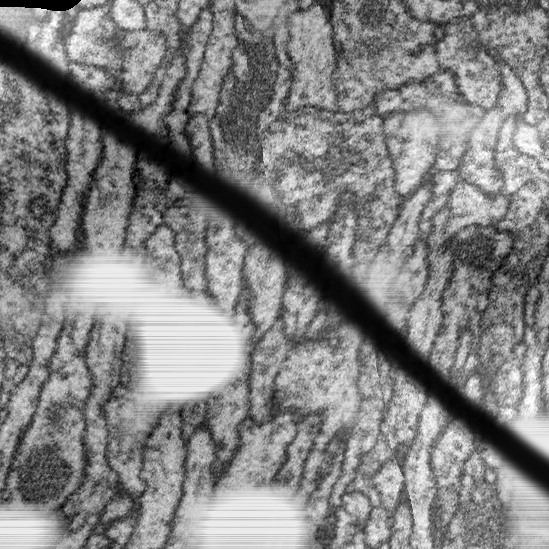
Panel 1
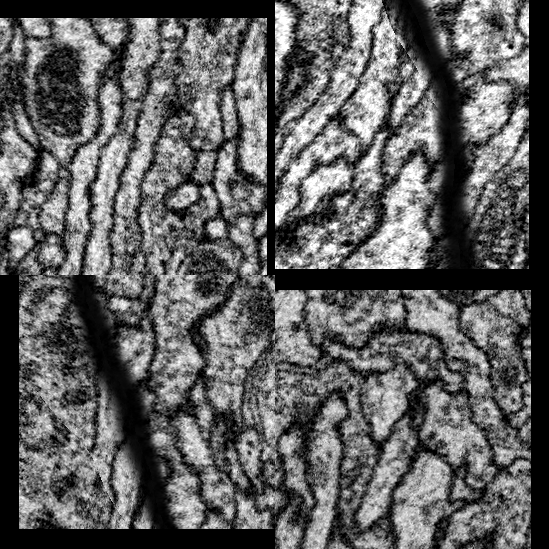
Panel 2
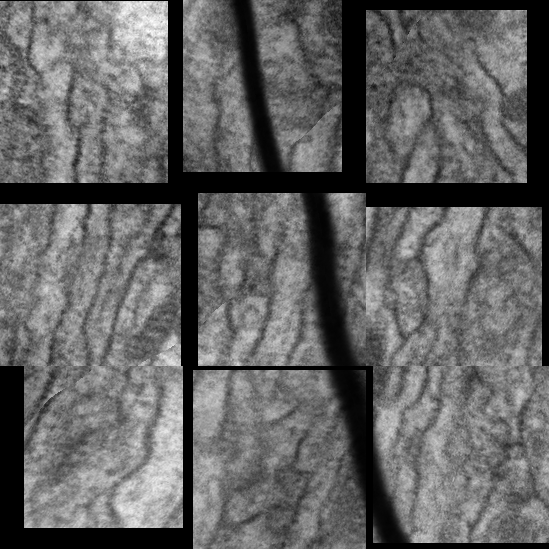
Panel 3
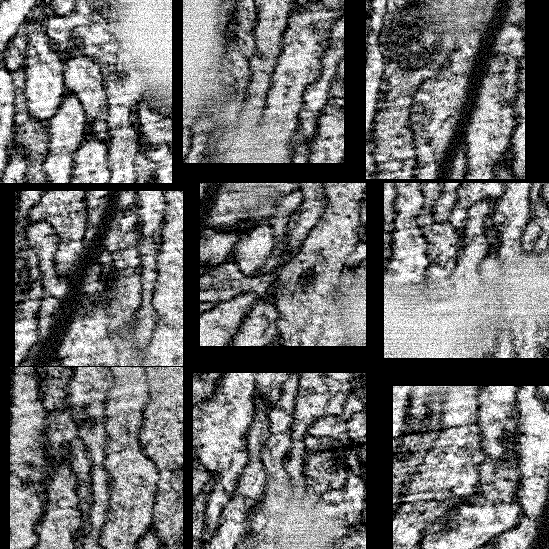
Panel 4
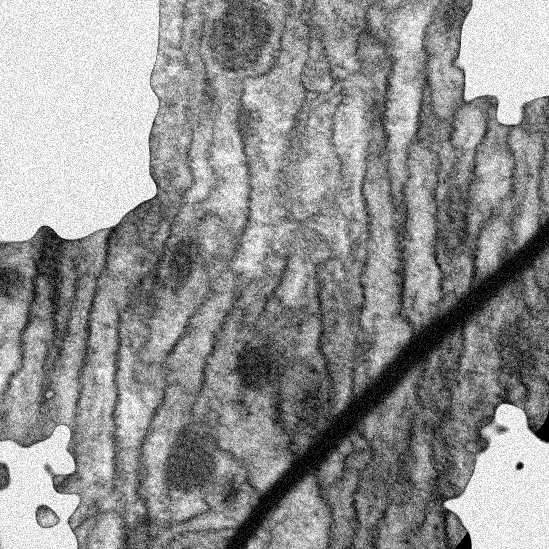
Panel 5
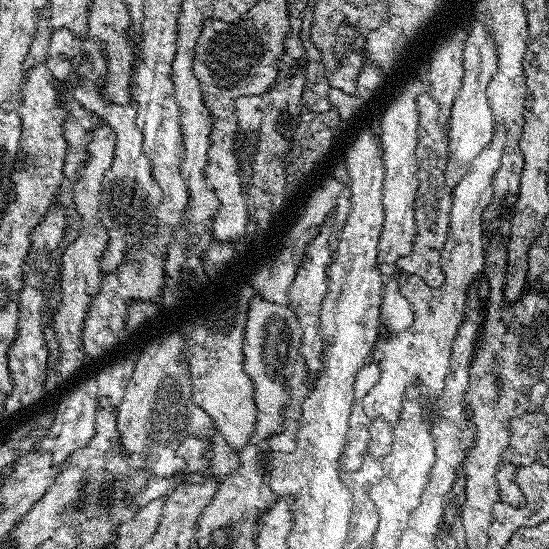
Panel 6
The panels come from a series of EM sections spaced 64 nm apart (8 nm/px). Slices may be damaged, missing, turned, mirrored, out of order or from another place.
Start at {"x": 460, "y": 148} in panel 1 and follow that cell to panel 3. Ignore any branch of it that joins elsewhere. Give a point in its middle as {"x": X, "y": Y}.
{"x": 408, "y": 63}

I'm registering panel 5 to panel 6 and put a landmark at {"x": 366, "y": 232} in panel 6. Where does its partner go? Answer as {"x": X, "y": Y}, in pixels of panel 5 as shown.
{"x": 389, "y": 276}

